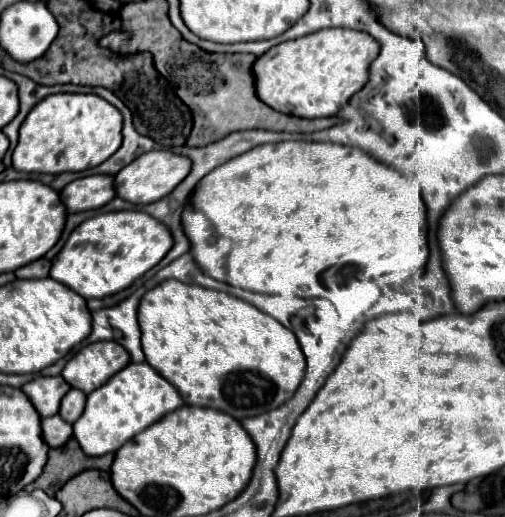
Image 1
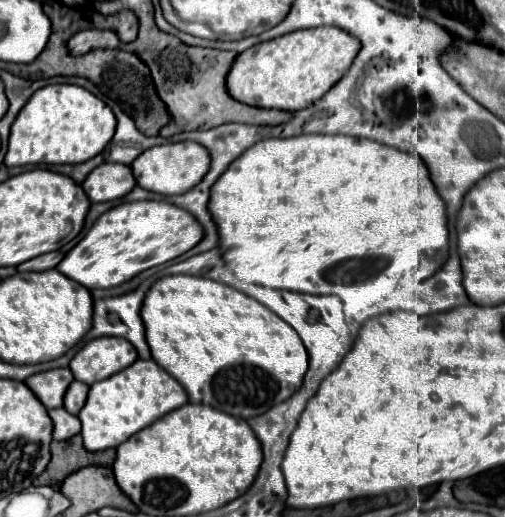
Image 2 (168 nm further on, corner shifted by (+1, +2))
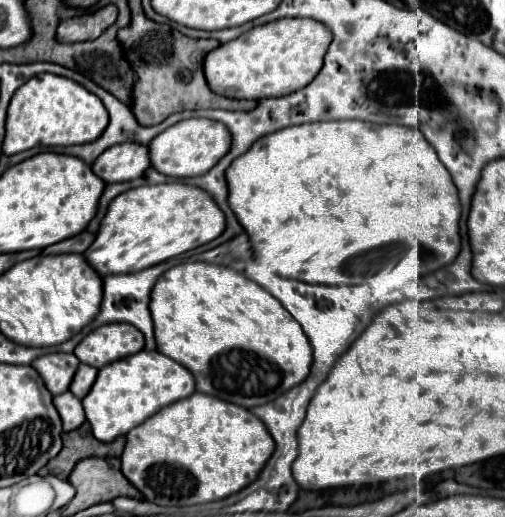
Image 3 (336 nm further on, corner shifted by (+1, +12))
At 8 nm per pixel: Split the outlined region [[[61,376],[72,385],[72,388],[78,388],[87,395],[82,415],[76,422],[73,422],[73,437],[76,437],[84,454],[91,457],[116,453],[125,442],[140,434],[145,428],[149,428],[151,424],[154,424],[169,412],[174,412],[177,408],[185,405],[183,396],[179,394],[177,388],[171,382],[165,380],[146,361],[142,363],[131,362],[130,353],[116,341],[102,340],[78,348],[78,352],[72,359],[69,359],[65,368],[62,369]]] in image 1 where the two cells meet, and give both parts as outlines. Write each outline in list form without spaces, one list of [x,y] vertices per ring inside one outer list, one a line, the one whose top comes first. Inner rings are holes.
[[[102,340],[78,348],[78,352],[62,369],[61,376],[72,388],[78,388],[88,395],[130,363],[130,353],[121,344]]]
[[[131,362],[103,386],[88,393],[82,415],[73,422],[73,437],[76,437],[87,456],[100,457],[103,454],[116,453],[125,442],[182,405],[185,405],[185,401],[177,388],[148,362]]]

